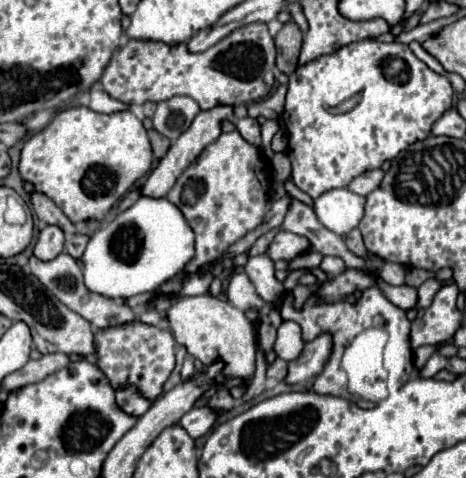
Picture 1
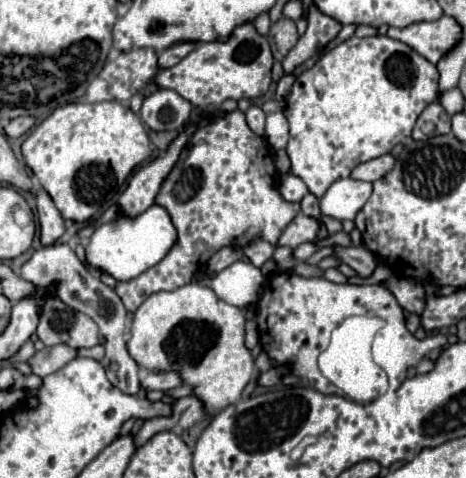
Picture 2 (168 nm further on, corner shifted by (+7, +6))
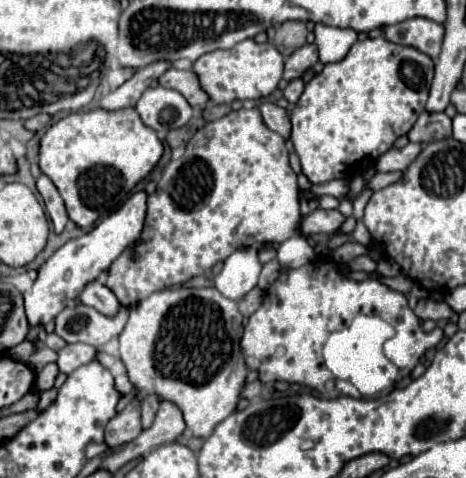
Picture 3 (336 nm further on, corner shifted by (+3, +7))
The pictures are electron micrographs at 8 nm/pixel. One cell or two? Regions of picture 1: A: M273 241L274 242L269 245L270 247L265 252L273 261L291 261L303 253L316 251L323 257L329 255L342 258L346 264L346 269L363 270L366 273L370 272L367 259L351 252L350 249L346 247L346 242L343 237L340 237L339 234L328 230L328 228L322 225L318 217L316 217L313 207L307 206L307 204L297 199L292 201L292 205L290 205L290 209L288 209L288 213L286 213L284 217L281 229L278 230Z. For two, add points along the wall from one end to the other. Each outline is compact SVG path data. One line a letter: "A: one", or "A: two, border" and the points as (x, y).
A: two, border (281, 229), (303, 235), (313, 250)

